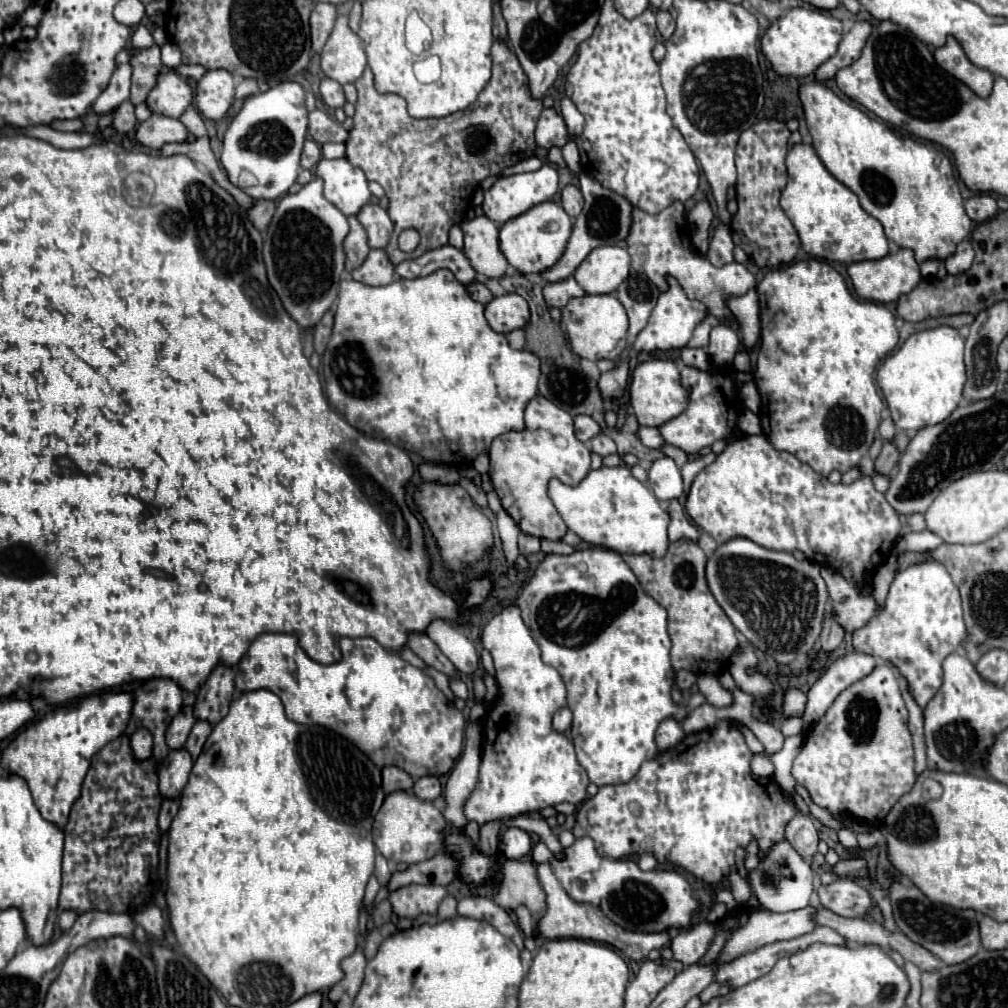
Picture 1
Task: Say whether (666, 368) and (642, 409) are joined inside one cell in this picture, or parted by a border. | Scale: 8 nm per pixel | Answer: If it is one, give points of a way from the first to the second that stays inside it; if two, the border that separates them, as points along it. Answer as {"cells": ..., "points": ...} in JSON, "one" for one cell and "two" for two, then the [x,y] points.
{"cells":"one","points":[[649,376]]}

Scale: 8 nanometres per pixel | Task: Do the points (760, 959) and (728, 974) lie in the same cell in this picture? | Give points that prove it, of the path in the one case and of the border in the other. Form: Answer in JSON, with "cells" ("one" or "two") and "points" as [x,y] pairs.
{"cells":"one","points":[[737,972]]}

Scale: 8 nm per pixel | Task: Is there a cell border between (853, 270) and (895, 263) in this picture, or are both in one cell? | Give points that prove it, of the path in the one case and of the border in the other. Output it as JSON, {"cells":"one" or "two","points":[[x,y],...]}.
{"cells":"one","points":[[874,268]]}

